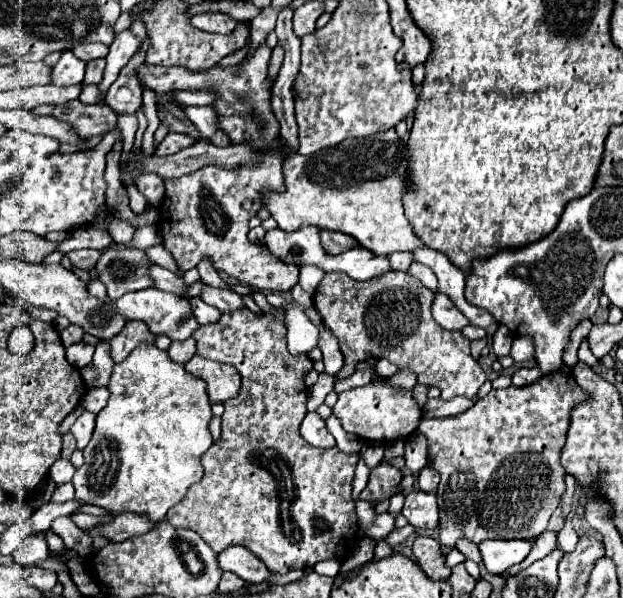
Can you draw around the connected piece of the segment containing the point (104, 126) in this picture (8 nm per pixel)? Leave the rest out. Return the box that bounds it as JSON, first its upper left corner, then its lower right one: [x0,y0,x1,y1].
[51,99,117,138]

